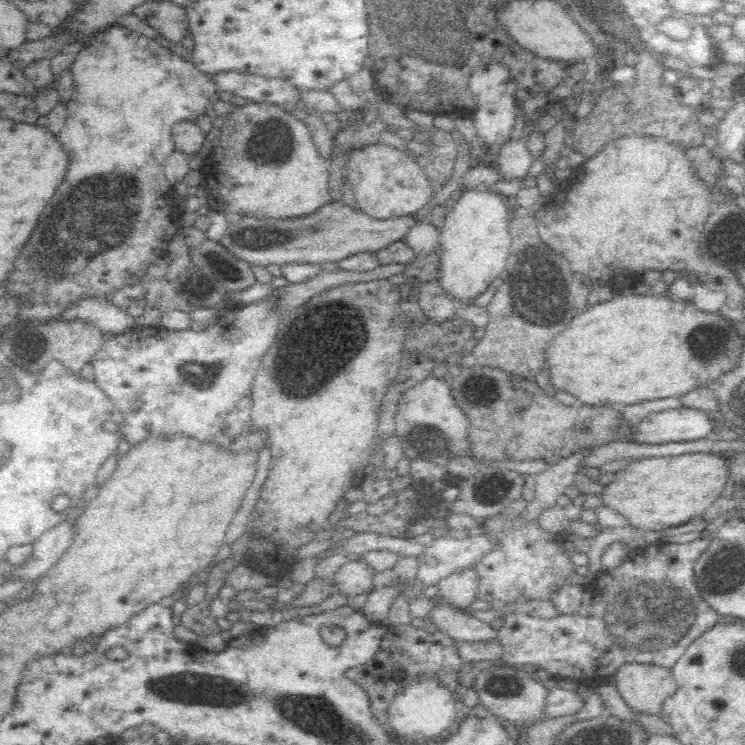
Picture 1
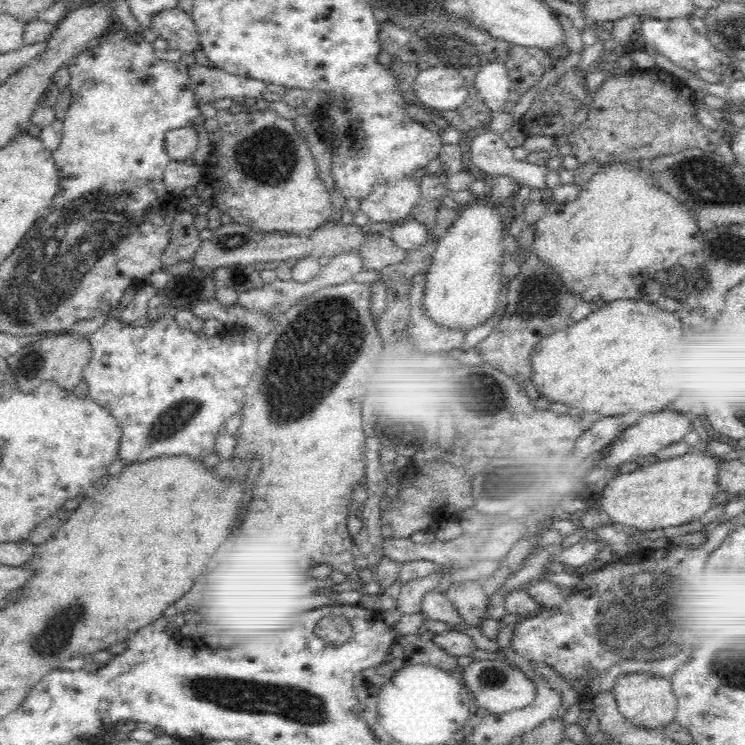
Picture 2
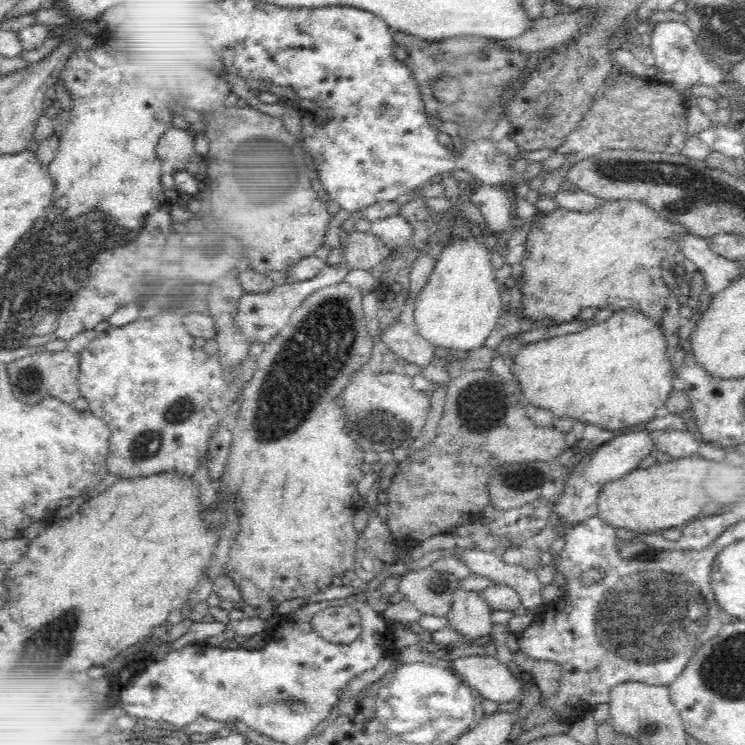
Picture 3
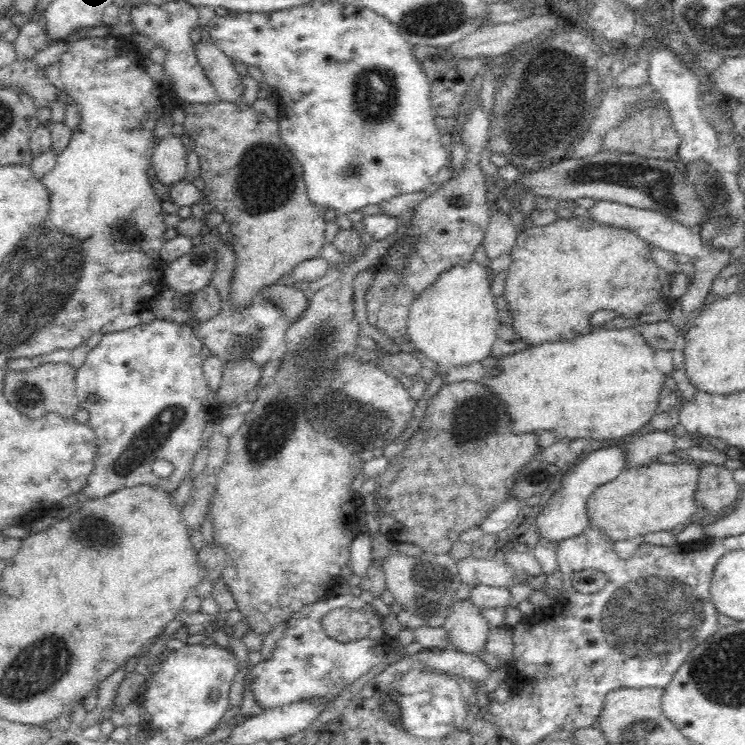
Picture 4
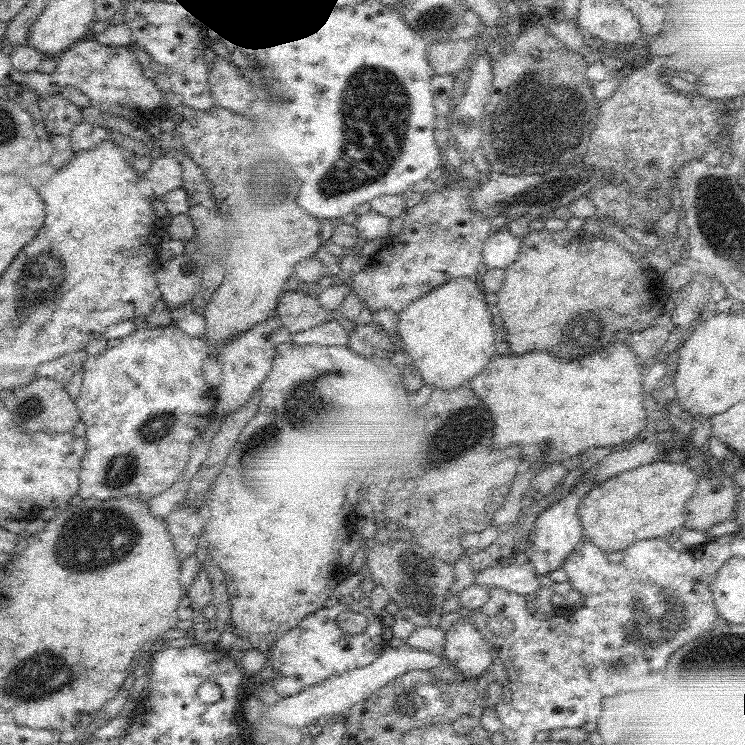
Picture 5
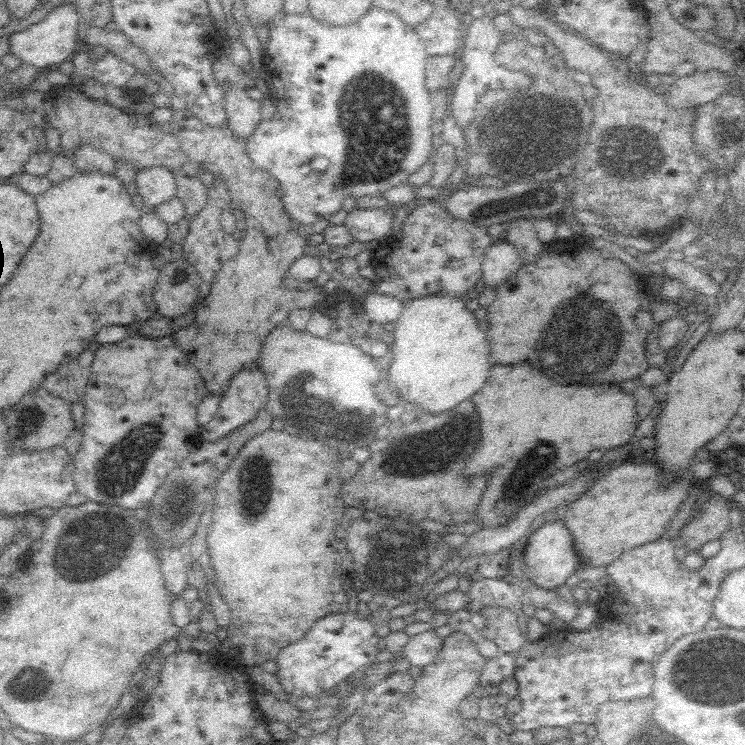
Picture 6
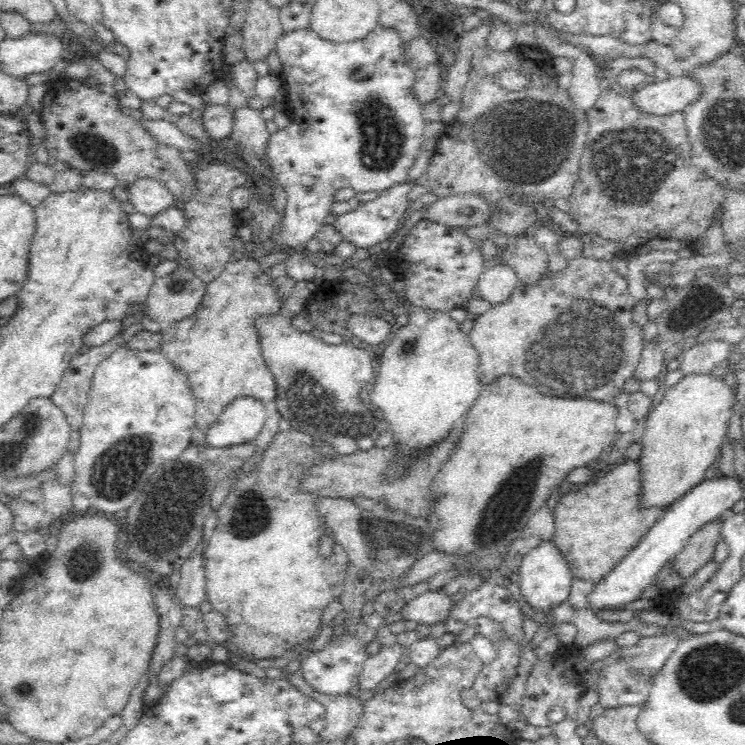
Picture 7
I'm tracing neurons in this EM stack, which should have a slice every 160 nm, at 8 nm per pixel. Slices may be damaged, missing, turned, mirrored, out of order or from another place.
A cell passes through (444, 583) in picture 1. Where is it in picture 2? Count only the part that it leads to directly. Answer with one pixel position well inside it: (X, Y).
(468, 596)

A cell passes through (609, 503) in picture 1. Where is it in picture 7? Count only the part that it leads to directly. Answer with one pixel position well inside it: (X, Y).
(595, 527)

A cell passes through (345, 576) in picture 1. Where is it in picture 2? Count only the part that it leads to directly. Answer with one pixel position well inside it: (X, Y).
(303, 414)

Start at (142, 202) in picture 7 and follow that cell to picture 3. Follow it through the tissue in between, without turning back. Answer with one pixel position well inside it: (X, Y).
(175, 148)

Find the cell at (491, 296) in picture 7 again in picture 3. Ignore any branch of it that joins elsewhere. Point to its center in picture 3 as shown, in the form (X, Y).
(494, 202)

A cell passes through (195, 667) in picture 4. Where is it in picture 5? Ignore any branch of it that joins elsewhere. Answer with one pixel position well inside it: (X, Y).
(172, 722)

